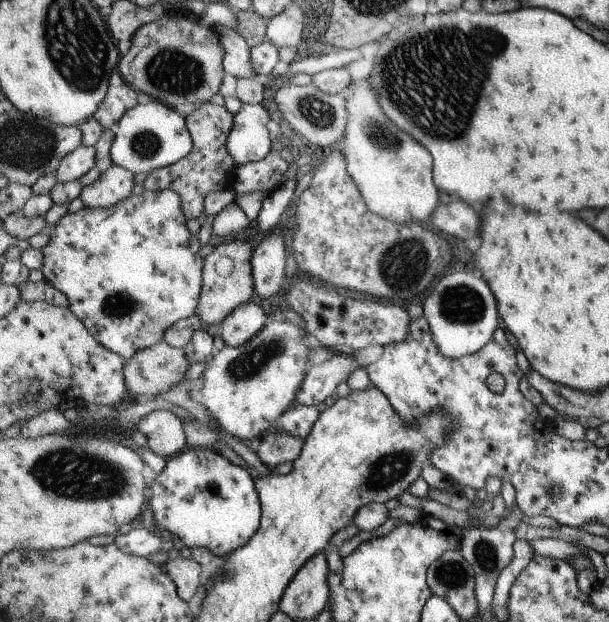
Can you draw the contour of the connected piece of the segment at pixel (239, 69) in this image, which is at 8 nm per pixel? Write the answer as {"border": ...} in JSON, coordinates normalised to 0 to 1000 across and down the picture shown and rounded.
{"border":[[[366,42],[358,58],[368,79],[368,113],[388,125],[425,127],[412,95],[412,72],[391,51]]]}

